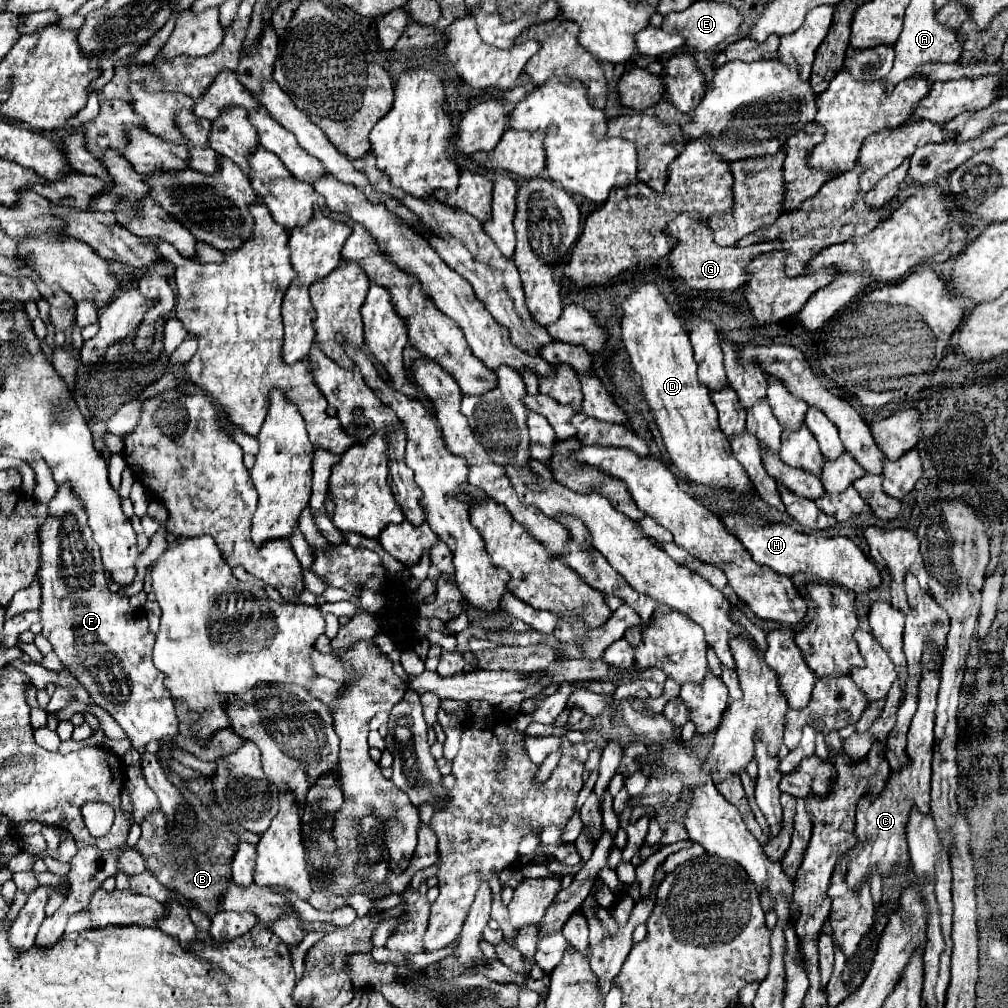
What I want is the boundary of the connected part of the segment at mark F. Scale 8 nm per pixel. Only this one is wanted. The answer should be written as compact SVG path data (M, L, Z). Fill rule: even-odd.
M70 485L58 487L48 505L48 519L40 531L40 579L42 579L42 607L40 623L42 635L52 643L54 653L66 669L92 693L92 699L106 709L116 723L126 731L134 749L142 755L146 745L154 739L172 739L178 733L178 719L174 701L164 687L164 675L152 663L154 635L148 629L148 619L142 609L134 609L128 597L108 591L108 577L102 567L100 549L92 539L88 517L82 501L70 493Z

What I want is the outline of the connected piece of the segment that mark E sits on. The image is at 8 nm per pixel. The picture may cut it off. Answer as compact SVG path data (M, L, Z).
M694 1L684 11L668 13L662 21L662 29L670 31L670 33L682 33L682 37L686 37L686 45L696 51L710 51L718 43L722 43L726 37L734 35L736 29L740 27L740 23L742 23L742 15L730 5L712 3L712 1Z

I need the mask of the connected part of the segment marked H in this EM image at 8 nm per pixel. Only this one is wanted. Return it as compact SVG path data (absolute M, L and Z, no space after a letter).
M724 513L724 525L736 529L738 539L748 549L758 565L766 565L780 575L792 577L794 573L812 573L824 583L846 587L854 593L866 593L880 585L882 577L874 563L868 561L864 551L848 537L822 537L798 533L790 525L766 525L758 515L728 515Z

